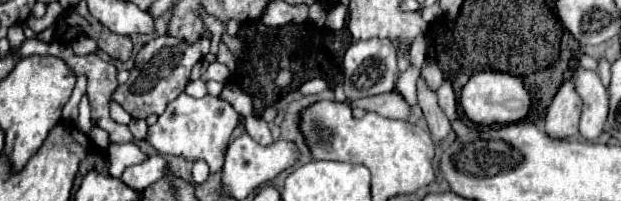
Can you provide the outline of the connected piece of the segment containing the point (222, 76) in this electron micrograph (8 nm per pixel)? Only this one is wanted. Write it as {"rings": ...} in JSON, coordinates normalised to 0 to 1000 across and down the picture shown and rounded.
{"rings":[[[341,313],[329,363],[325,363],[325,403],[335,403],[335,393],[345,393],[345,403],[354,403],[354,413],[364,413],[370,383],[370,353],[364,323],[357,313]]]}

